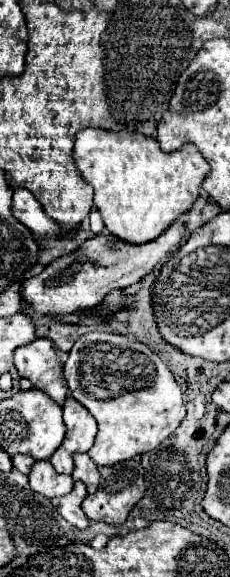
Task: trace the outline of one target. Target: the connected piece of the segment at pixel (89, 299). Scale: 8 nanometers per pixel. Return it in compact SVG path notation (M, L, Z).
M178 219L160 237L144 245L128 245L126 241L118 241L114 235L92 237L72 255L60 257L52 265L44 267L42 275L28 279L20 289L22 301L28 307L32 307L34 313L50 315L50 317L92 309L100 301L104 301L104 297L112 289L126 289L138 283L146 273L150 273L158 263L162 263L164 257L174 253L180 247L182 233L184 233L184 221Z

